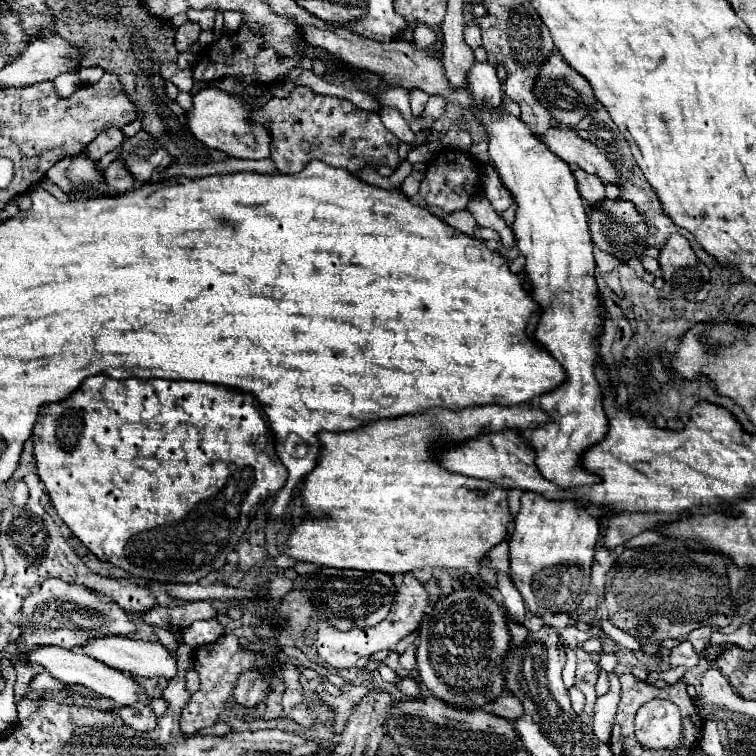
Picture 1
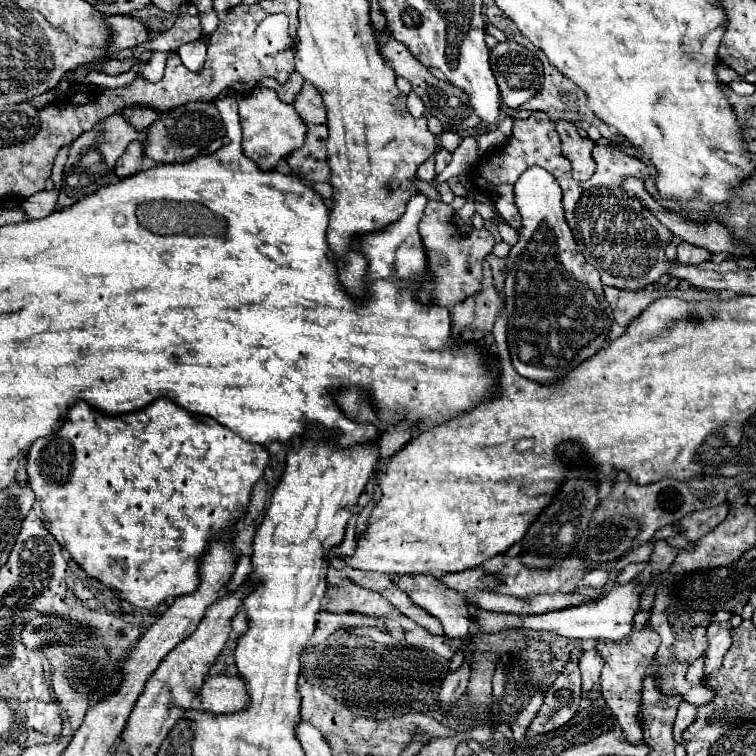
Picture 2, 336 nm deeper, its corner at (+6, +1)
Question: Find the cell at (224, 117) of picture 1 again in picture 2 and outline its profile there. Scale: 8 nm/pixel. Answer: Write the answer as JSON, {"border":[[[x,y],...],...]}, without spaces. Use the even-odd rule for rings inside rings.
{"border":[[[256,87],[248,97],[242,97],[238,101],[238,113],[242,125],[242,151],[262,169],[274,169],[280,159],[284,159],[304,143],[306,135],[304,121],[294,111],[294,107],[282,103],[272,89]]]}

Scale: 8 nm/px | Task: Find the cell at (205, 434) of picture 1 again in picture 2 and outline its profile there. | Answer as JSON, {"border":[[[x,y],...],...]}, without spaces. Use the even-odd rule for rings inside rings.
{"border":[[[160,397],[158,401],[152,401],[148,407],[132,413],[122,413],[122,415],[104,415],[102,411],[94,409],[86,401],[78,401],[74,407],[70,407],[64,425],[58,429],[58,433],[52,433],[48,437],[36,439],[28,451],[28,483],[36,495],[36,505],[40,507],[40,513],[44,517],[44,525],[50,529],[54,539],[72,555],[72,559],[94,579],[104,583],[110,589],[116,589],[118,597],[136,605],[136,607],[146,607],[152,609],[158,603],[170,599],[170,597],[180,597],[186,593],[192,593],[200,585],[200,563],[202,557],[206,555],[206,549],[210,547],[212,541],[224,541],[228,543],[230,539],[236,537],[236,523],[244,517],[252,489],[254,485],[262,479],[264,469],[270,465],[270,453],[264,445],[254,445],[242,441],[236,433],[226,429],[224,425],[218,425],[216,421],[202,421],[190,413],[186,413],[182,407],[174,405],[174,401]]]}

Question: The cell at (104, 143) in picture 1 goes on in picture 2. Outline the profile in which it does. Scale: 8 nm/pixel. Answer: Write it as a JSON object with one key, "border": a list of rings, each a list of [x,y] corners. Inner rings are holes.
{"border":[[[134,107],[128,109],[128,113],[122,113],[122,117],[134,127],[134,129],[148,129],[154,119],[158,119],[158,113],[148,109],[148,107]]]}

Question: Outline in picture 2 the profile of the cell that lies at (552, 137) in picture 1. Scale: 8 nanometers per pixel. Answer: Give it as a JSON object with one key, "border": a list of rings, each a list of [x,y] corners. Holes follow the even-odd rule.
{"border":[[[626,177],[626,181],[622,181],[622,189],[626,189],[630,197],[638,197],[638,201],[642,201],[642,205],[646,205],[646,209],[650,209],[650,213],[682,241],[704,247],[712,253],[750,253],[748,245],[732,243],[728,229],[718,221],[710,219],[706,225],[700,225],[662,207],[654,197],[648,195],[640,179]]]}

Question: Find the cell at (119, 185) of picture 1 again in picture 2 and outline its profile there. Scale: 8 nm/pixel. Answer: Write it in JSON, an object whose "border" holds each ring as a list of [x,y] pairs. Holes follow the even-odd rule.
{"border":[[[132,141],[126,147],[126,153],[116,161],[116,177],[124,179],[128,175],[134,175],[138,171],[140,159],[142,159],[142,143],[140,141]]]}

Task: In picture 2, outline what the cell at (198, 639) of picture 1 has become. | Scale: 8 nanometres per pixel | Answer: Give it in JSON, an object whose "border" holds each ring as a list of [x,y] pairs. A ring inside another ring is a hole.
{"border":[[[242,557],[242,559],[238,559],[238,563],[236,563],[236,571],[234,571],[234,575],[232,575],[232,579],[230,579],[230,583],[228,583],[228,591],[230,589],[236,589],[236,587],[240,587],[246,579],[248,579],[248,573],[250,573],[250,557]]]}

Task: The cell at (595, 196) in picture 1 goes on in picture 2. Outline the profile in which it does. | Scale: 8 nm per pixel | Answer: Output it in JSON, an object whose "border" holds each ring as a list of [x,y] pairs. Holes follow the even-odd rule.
{"border":[[[558,121],[556,131],[562,141],[562,153],[572,163],[572,177],[576,181],[588,181],[594,173],[592,149],[596,143],[588,137],[582,137],[580,129],[568,121]]]}

